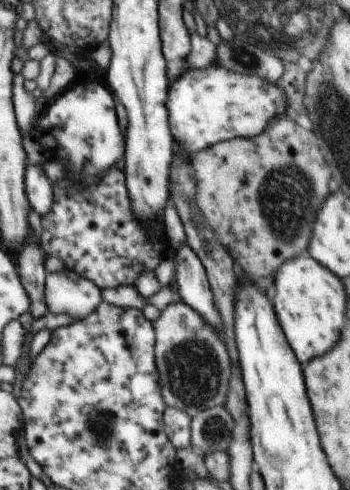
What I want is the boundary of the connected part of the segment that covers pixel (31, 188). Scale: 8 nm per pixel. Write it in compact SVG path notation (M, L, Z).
M27 164L24 172L25 192L32 210L46 216L54 204L53 186L40 164Z

